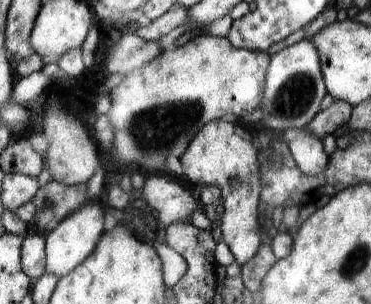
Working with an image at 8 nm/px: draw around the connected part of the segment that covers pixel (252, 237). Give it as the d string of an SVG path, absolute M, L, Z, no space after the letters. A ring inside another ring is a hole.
M223 118L208 122L189 142L187 150L179 158L184 174L200 190L208 186L218 186L222 194L221 204L224 212L221 218L222 239L227 243L236 262L241 266L249 262L259 250L259 192L262 192L260 181L260 160L257 150L251 142L249 132L231 119Z

